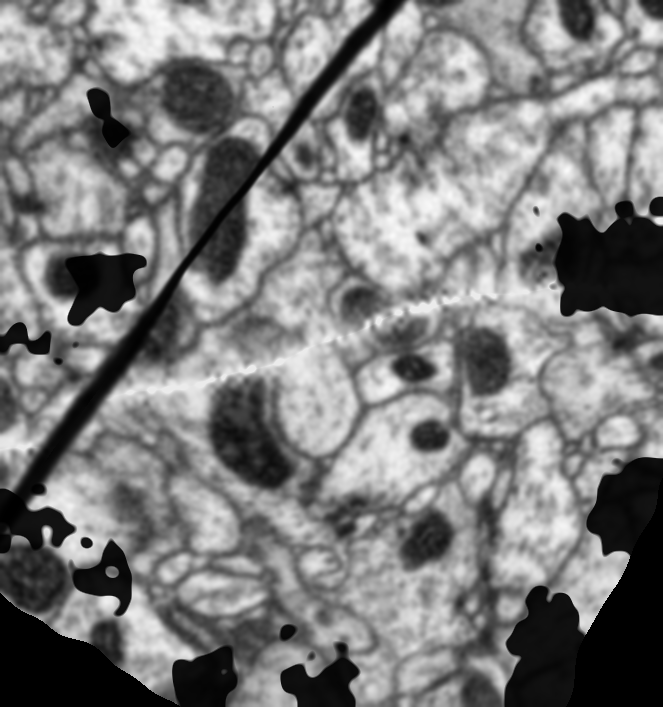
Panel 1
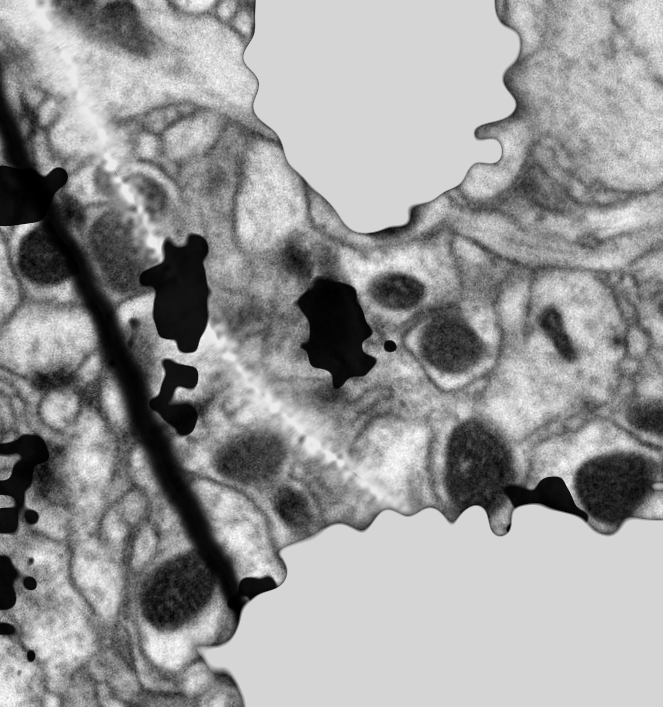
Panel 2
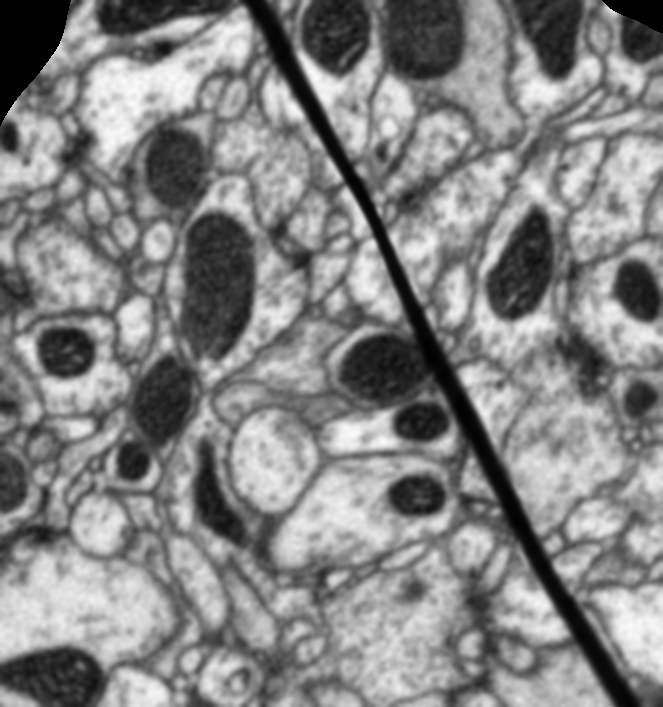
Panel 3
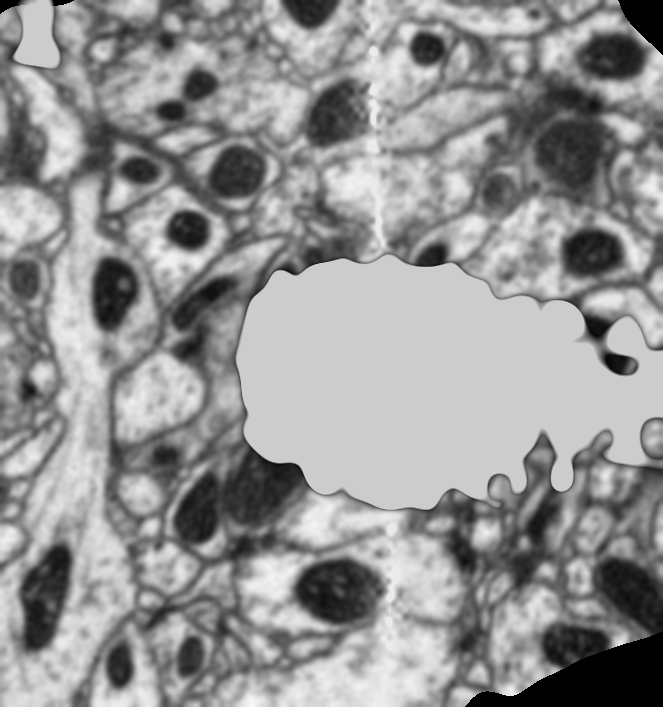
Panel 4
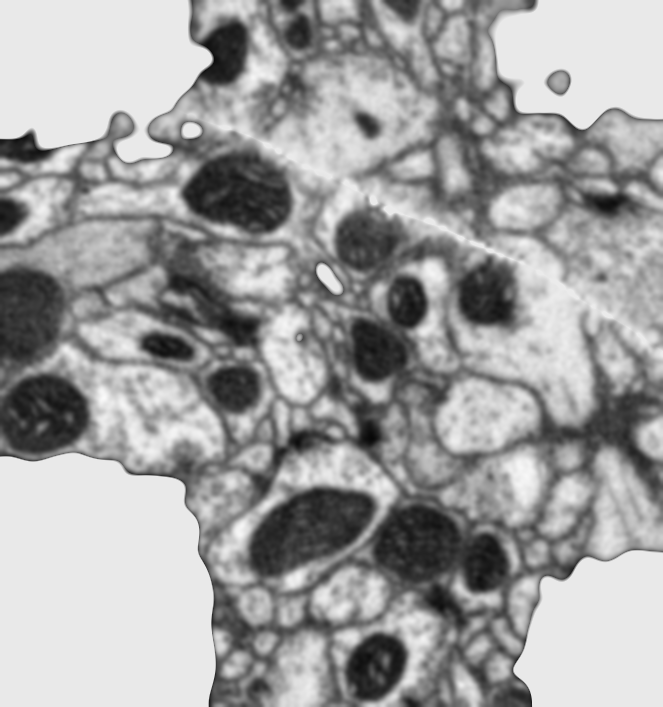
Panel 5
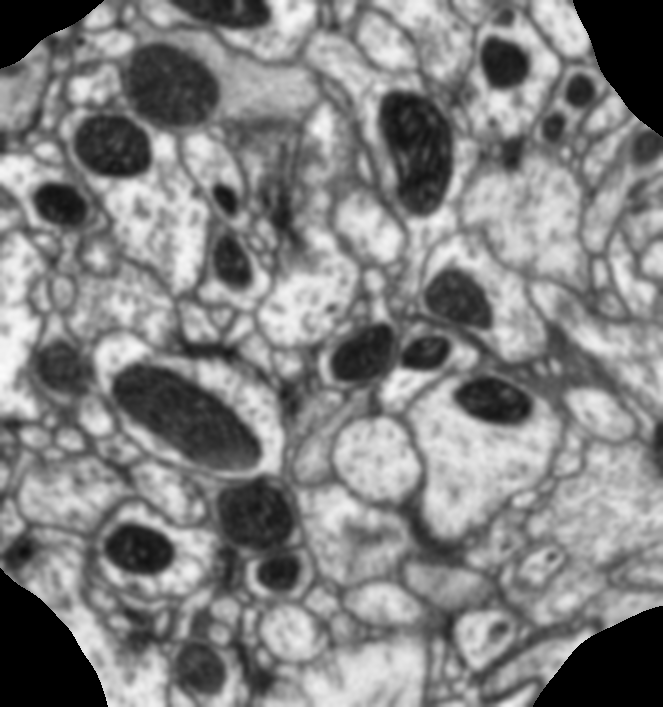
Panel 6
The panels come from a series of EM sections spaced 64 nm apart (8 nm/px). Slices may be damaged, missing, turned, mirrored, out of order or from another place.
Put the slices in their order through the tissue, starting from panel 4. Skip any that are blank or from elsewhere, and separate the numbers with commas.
4, 2, 5, 6, 3, 1

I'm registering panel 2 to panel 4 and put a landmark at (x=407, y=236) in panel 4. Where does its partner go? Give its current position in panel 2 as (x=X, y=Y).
(x=320, y=487)

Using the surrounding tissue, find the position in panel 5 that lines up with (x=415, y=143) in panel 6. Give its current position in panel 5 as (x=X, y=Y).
(x=231, y=190)

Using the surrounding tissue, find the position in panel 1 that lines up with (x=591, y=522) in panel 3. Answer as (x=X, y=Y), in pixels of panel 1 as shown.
(x=619, y=432)

